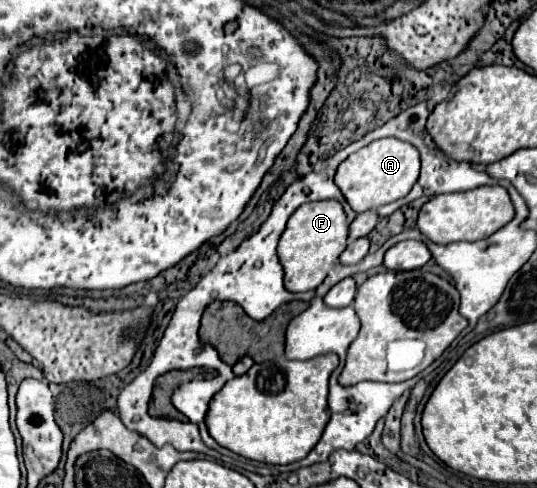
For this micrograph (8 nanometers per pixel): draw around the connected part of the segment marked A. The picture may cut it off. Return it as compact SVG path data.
M380 138L350 154L336 170L334 184L344 194L346 202L356 214L366 210L376 210L378 206L390 204L404 198L420 174L420 154L408 142L396 138Z

